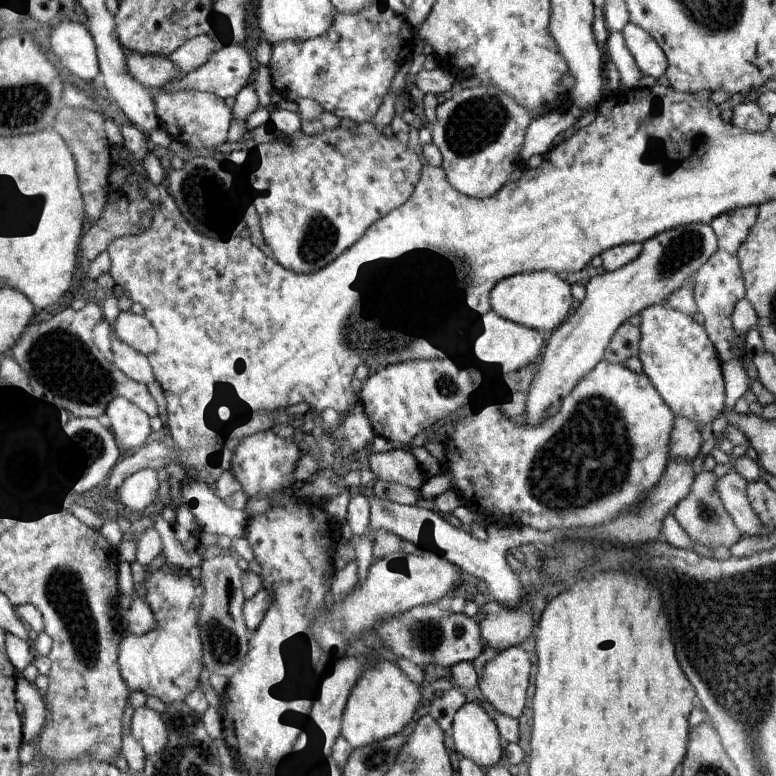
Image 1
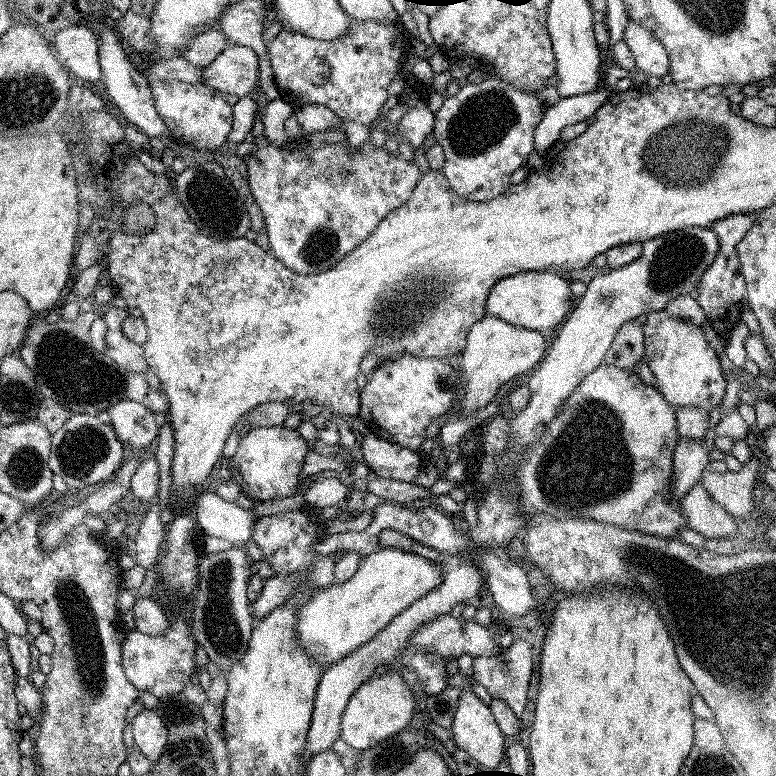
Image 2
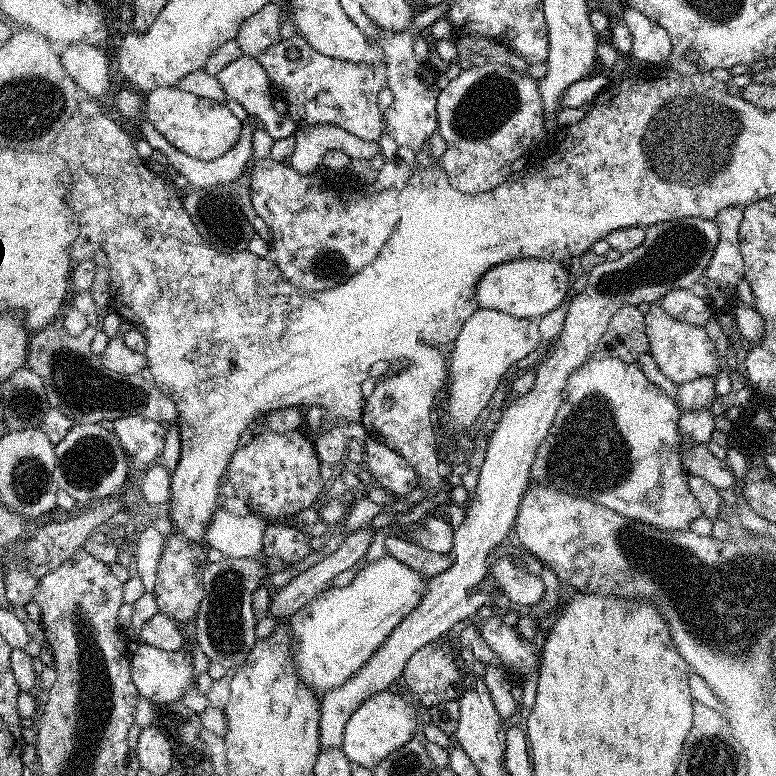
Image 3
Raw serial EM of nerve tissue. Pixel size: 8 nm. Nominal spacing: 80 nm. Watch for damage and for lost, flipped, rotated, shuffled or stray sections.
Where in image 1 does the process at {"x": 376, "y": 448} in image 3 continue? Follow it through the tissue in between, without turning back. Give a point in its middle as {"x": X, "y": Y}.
{"x": 399, "y": 467}

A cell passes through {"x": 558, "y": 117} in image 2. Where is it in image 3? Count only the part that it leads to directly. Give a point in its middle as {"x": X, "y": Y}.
{"x": 585, "y": 90}

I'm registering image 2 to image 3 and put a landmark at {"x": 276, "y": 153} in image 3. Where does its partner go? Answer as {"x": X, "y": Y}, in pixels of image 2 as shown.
{"x": 273, "y": 141}

